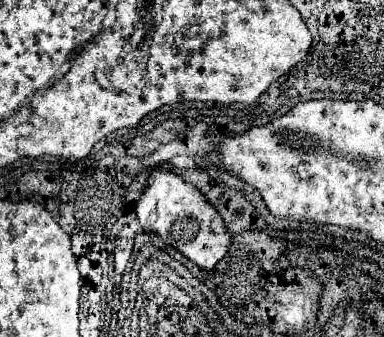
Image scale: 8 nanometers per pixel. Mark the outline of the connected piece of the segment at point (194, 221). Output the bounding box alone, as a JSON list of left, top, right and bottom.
[135,169,231,269]

